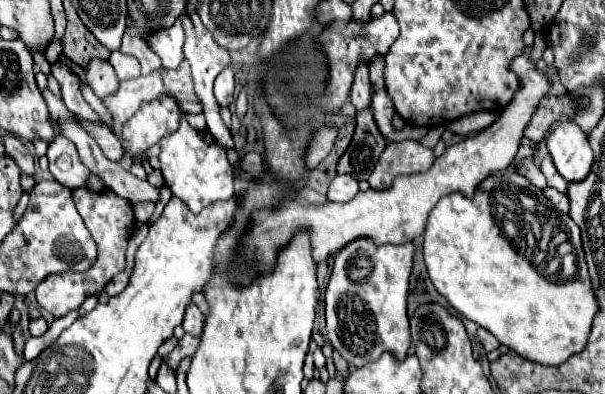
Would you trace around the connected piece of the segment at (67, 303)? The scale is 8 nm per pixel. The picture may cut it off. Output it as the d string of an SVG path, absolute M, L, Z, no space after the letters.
M73 189L73 201L75 207L79 211L79 215L83 217L91 237L97 243L97 261L83 273L73 273L73 271L65 271L65 273L51 273L49 277L45 277L45 281L41 281L35 289L37 293L37 301L43 309L47 309L53 317L65 317L67 313L79 309L79 305L89 297L99 293L101 289L105 289L105 285L121 271L125 271L127 267L127 259L125 259L125 251L127 251L127 241L131 237L133 231L133 207L129 201L117 197L113 191L101 191L101 193L93 193L89 189Z

